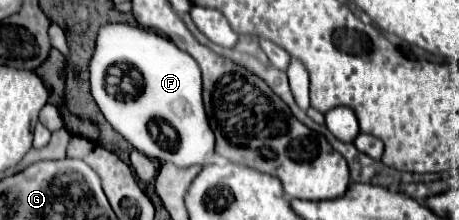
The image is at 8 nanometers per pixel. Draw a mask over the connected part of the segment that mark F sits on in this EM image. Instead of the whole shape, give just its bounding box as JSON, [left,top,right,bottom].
[89,23,215,167]

